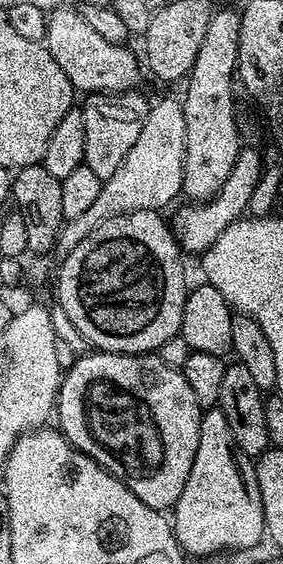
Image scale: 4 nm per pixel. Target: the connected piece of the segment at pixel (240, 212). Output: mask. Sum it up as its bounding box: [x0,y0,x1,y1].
[170,146,264,257]

